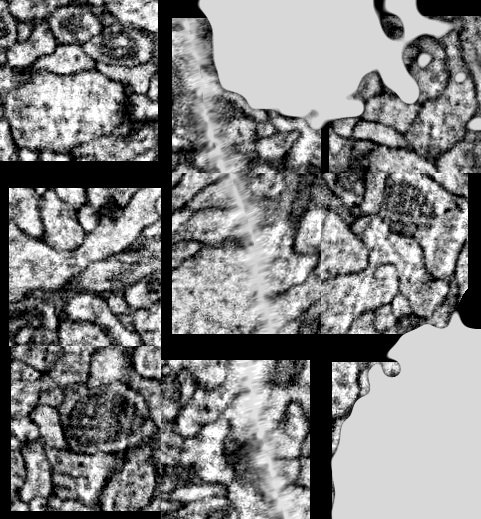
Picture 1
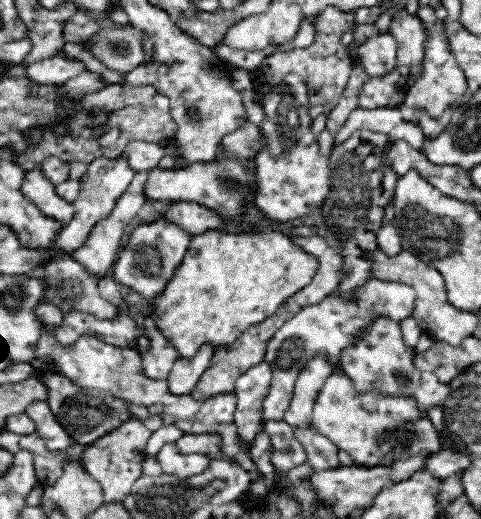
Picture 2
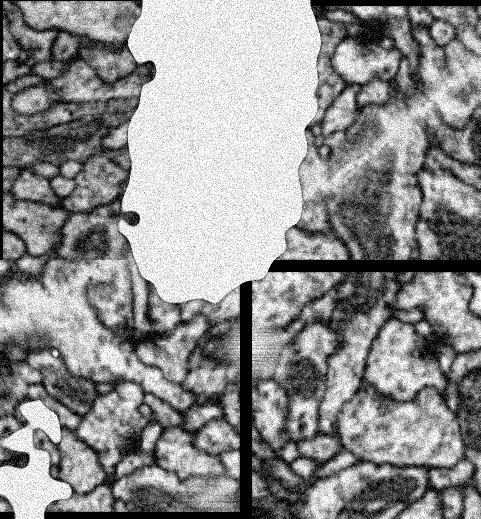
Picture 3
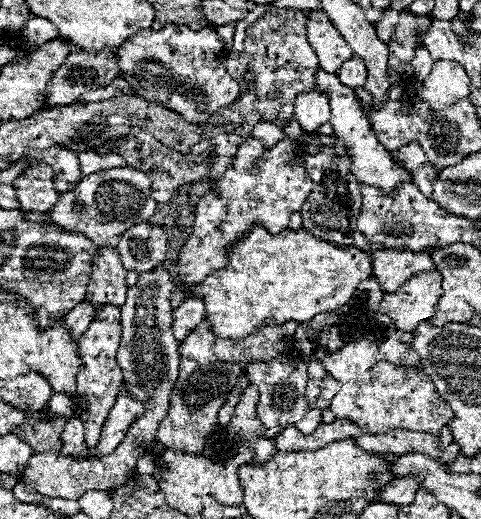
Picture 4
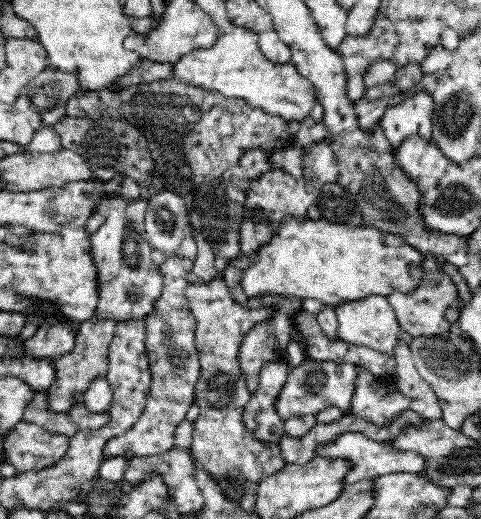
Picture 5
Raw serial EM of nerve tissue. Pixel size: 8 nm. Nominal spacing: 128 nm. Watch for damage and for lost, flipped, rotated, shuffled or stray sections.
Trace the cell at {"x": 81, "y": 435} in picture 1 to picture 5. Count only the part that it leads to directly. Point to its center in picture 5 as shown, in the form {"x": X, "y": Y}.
{"x": 51, "y": 342}

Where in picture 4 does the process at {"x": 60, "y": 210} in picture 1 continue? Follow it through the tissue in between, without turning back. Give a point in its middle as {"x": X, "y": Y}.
{"x": 3, "y": 195}

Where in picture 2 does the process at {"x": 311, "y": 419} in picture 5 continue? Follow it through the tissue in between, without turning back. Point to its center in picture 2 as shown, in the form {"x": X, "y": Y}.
{"x": 323, "y": 455}

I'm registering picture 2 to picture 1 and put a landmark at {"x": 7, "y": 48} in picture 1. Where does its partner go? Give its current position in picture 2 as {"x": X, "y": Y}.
{"x": 16, "y": 50}

